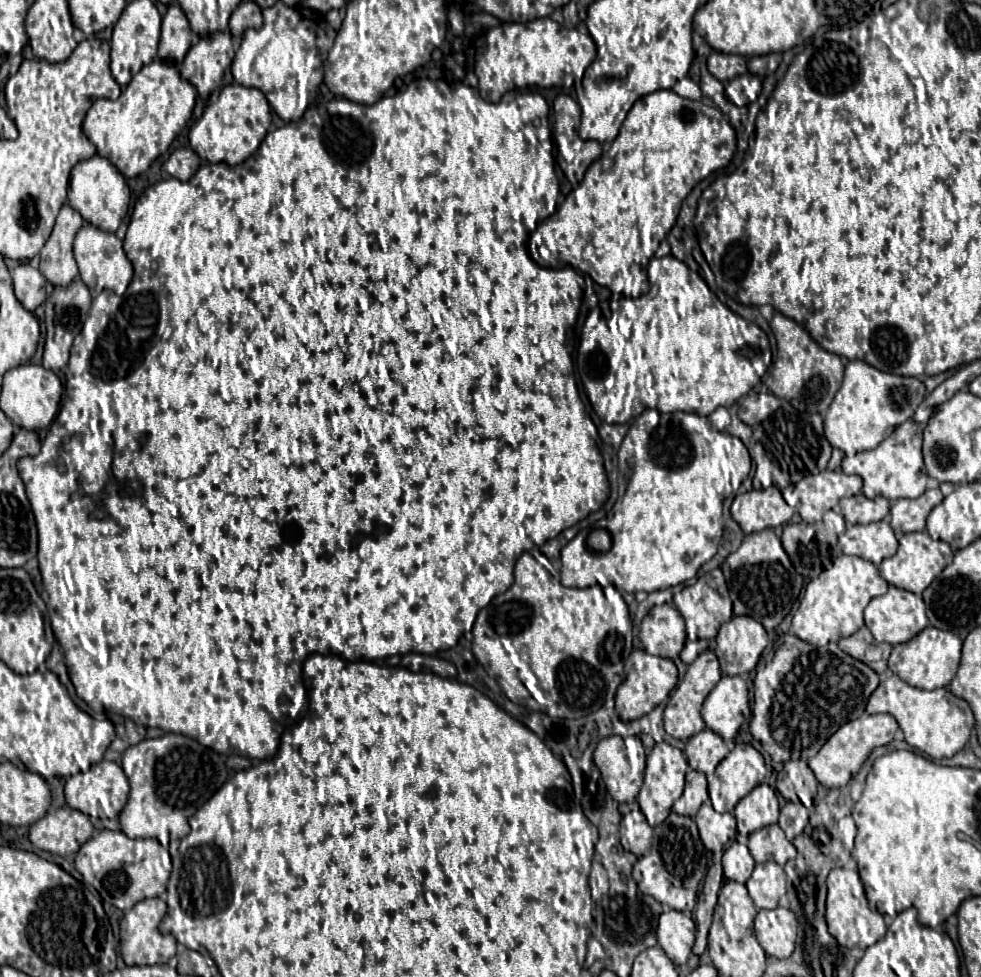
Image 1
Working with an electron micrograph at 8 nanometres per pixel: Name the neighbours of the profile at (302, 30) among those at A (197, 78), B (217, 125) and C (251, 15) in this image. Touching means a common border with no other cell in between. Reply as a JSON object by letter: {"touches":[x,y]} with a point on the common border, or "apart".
{"A":{"touches":[235,55]},"B":{"touches":[259,90]},"C":{"touches":[253,27]}}

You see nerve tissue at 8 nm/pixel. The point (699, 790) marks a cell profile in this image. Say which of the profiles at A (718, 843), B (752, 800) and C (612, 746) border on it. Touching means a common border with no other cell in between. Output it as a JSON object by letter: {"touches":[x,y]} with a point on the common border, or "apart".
{"A":{"touches":[700,806]},"B":"apart","C":"apart"}

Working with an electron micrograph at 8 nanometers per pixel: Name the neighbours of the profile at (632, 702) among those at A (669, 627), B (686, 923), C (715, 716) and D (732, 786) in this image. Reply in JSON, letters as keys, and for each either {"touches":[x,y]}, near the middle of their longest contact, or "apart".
{"A":{"touches":[657,655]},"B":"apart","C":"apart","D":"apart"}

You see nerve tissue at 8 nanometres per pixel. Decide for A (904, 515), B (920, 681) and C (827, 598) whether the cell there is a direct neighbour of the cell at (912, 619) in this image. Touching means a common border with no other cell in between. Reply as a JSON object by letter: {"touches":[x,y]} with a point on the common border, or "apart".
{"A":"apart","B":{"touches":[911,638]},"C":{"touches":[869,602]}}

